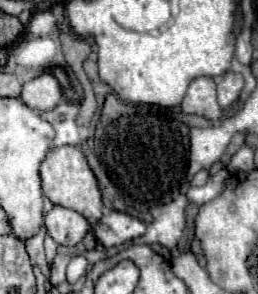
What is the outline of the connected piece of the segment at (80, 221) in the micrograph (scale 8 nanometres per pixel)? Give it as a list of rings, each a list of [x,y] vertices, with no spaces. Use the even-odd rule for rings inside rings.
[[[54,206],[44,216],[44,226],[48,234],[54,238],[54,242],[62,246],[76,246],[90,232],[88,220],[76,210],[64,206]]]

